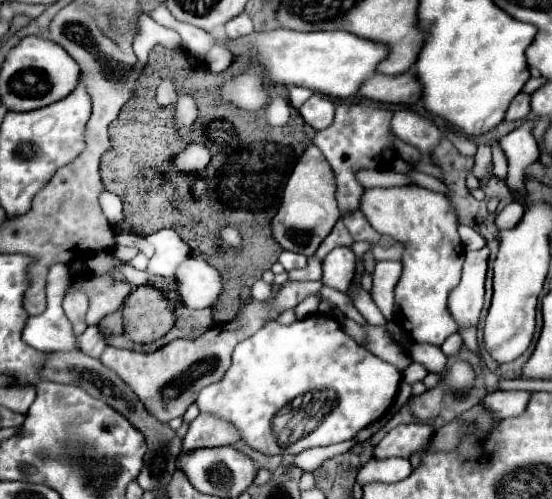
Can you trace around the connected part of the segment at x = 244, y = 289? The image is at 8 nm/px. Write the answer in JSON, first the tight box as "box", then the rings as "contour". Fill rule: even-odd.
{"box":[101,46,315,323],"contour":[[[155,46],[153,52],[149,54],[149,62],[145,64],[145,70],[141,74],[141,82],[137,84],[137,96],[133,98],[133,102],[123,106],[119,118],[109,126],[111,150],[101,160],[101,176],[103,176],[105,190],[109,190],[121,198],[123,214],[125,214],[127,222],[131,222],[137,230],[145,230],[145,232],[157,232],[161,228],[173,228],[181,236],[181,240],[185,244],[189,244],[191,254],[195,258],[201,258],[201,260],[213,264],[215,268],[219,268],[225,288],[223,288],[223,296],[219,298],[219,308],[217,311],[213,311],[213,316],[216,321],[223,323],[230,322],[237,316],[240,307],[245,306],[245,302],[251,298],[251,286],[261,278],[263,270],[271,268],[277,262],[279,254],[283,252],[283,248],[271,238],[271,220],[277,214],[285,182],[287,182],[299,154],[313,142],[313,136],[315,136],[315,130],[305,120],[289,120],[287,126],[273,128],[267,124],[263,114],[254,114],[254,112],[247,112],[247,110],[233,110],[233,106],[225,106],[217,98],[217,82],[227,80],[231,76],[240,74],[243,70],[253,70],[249,67],[254,65],[252,61],[239,56],[233,60],[227,70],[220,74],[213,74],[205,66],[189,66],[187,54],[183,52],[183,48],[167,50],[163,46]],[[165,76],[175,78],[179,82],[179,90],[183,90],[183,94],[189,94],[177,97],[175,114],[172,108],[170,110],[170,106],[159,106],[155,100],[155,90]],[[195,102],[199,106],[199,142],[203,146],[207,146],[207,150],[213,156],[211,164],[207,168],[199,170],[199,176],[197,174],[183,174],[173,164],[177,152],[185,148],[179,134],[177,134],[175,123],[185,127],[194,123],[198,115]],[[145,168],[155,168],[157,172],[161,172],[165,176],[167,188],[165,190],[147,190],[143,180],[141,180],[141,172]],[[195,178],[209,178],[211,180],[211,192],[203,200],[197,200],[189,194],[189,184]],[[225,226],[237,228],[241,234],[241,240],[243,240],[239,250],[231,250],[227,246],[227,256],[225,256],[225,250],[221,248],[221,242],[217,238],[219,232],[213,232],[213,230],[221,230]]]}

